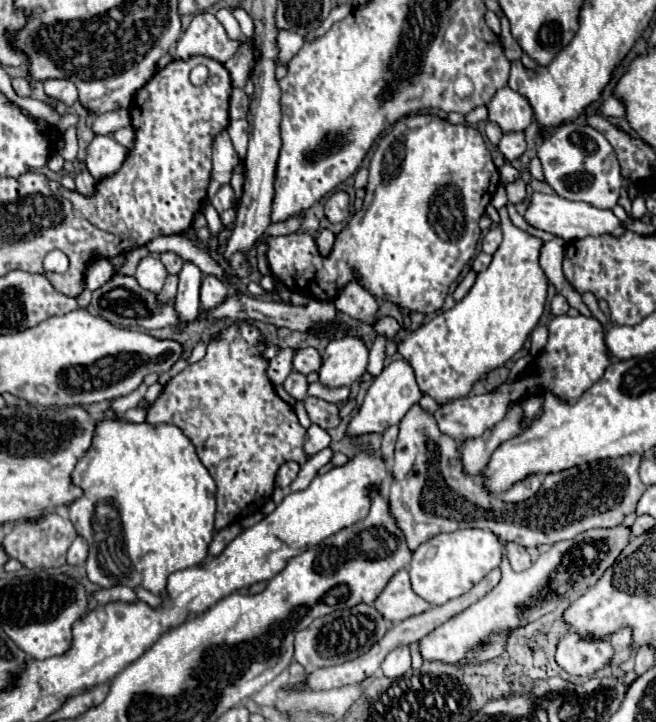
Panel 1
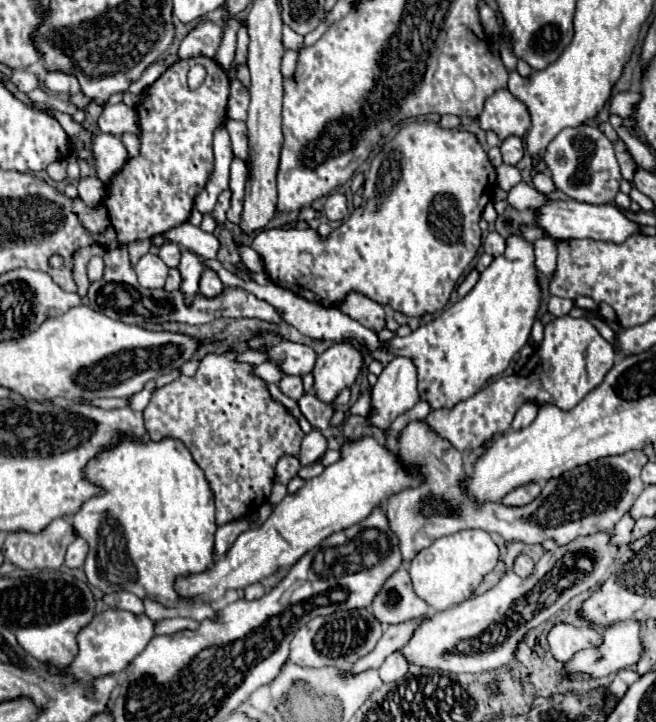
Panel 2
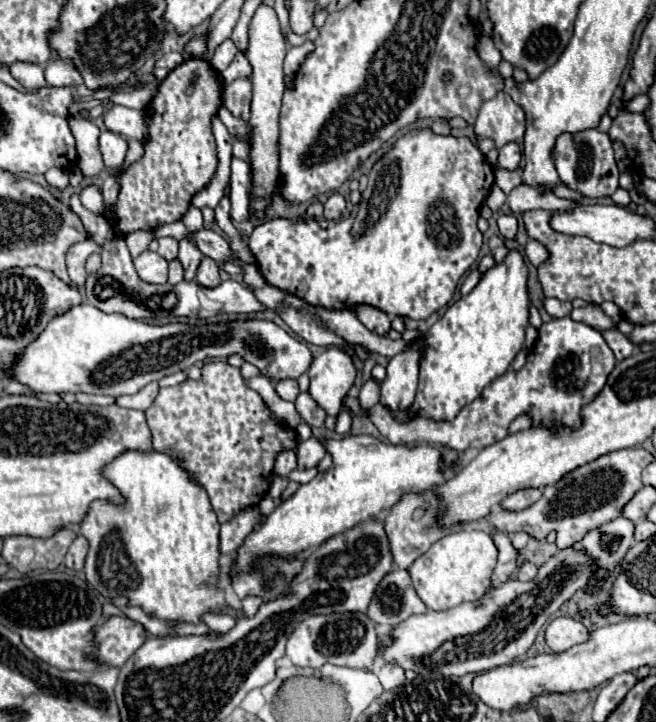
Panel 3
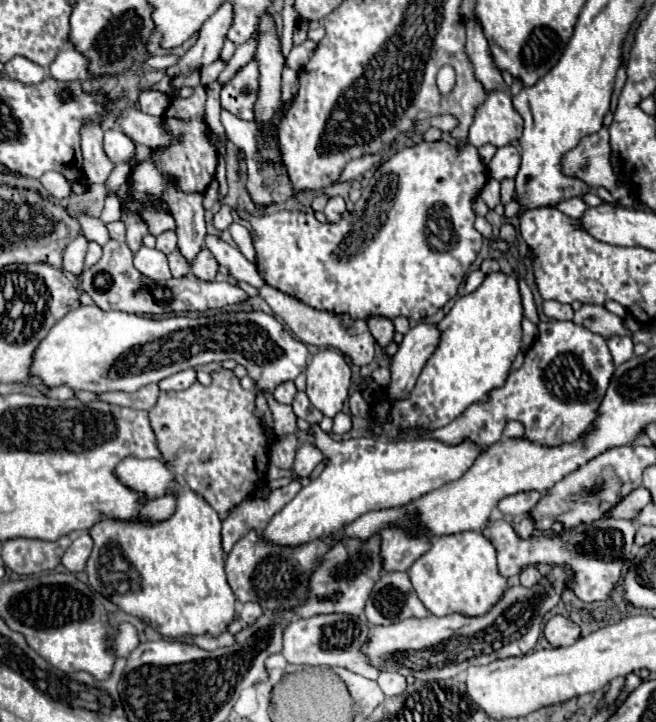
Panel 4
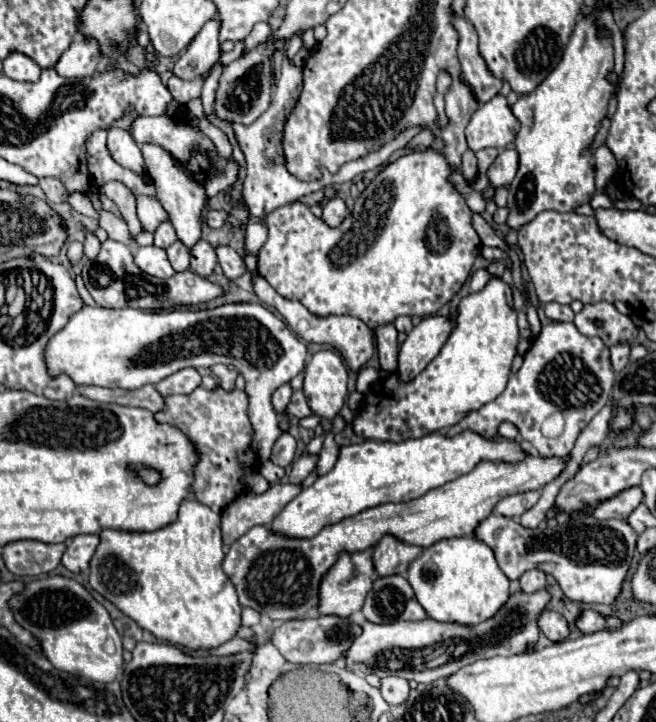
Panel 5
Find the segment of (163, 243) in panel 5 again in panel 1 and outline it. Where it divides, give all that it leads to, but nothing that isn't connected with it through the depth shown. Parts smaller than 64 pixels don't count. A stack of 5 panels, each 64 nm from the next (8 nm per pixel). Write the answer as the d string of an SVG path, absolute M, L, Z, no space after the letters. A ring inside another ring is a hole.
M166 252L166 254L162 254L160 260L162 260L162 264L166 266L168 274L174 274L174 276L178 276L180 270L182 270L182 266L184 266L182 258L180 258L178 254L174 254L174 252Z

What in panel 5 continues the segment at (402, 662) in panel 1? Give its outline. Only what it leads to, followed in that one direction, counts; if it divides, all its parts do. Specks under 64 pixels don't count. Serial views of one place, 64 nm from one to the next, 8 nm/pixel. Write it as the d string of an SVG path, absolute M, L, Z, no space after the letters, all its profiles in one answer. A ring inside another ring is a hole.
M386 676L380 680L380 692L388 704L402 704L408 700L408 680L400 676Z

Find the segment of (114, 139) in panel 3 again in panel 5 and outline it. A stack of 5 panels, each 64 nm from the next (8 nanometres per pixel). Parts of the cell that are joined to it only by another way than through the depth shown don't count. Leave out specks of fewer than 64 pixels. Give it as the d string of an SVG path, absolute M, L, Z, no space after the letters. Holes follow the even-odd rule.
M110 128L108 130L108 152L110 156L124 168L144 174L144 158L138 148L138 144L132 140L132 134L122 128Z

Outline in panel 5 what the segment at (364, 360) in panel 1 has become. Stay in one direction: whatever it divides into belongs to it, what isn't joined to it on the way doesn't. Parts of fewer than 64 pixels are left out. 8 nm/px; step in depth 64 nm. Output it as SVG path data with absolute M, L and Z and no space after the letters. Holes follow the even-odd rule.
M320 350L312 356L304 370L304 394L310 408L332 420L344 406L348 394L348 370L340 354Z

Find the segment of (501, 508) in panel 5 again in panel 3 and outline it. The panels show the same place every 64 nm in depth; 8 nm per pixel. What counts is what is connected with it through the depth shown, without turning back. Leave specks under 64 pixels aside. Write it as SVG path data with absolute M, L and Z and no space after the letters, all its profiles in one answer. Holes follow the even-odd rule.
M524 488L524 490L518 490L510 496L506 496L502 500L502 506L508 508L508 510L524 510L530 504L534 504L540 496L542 496L542 492L538 488Z

